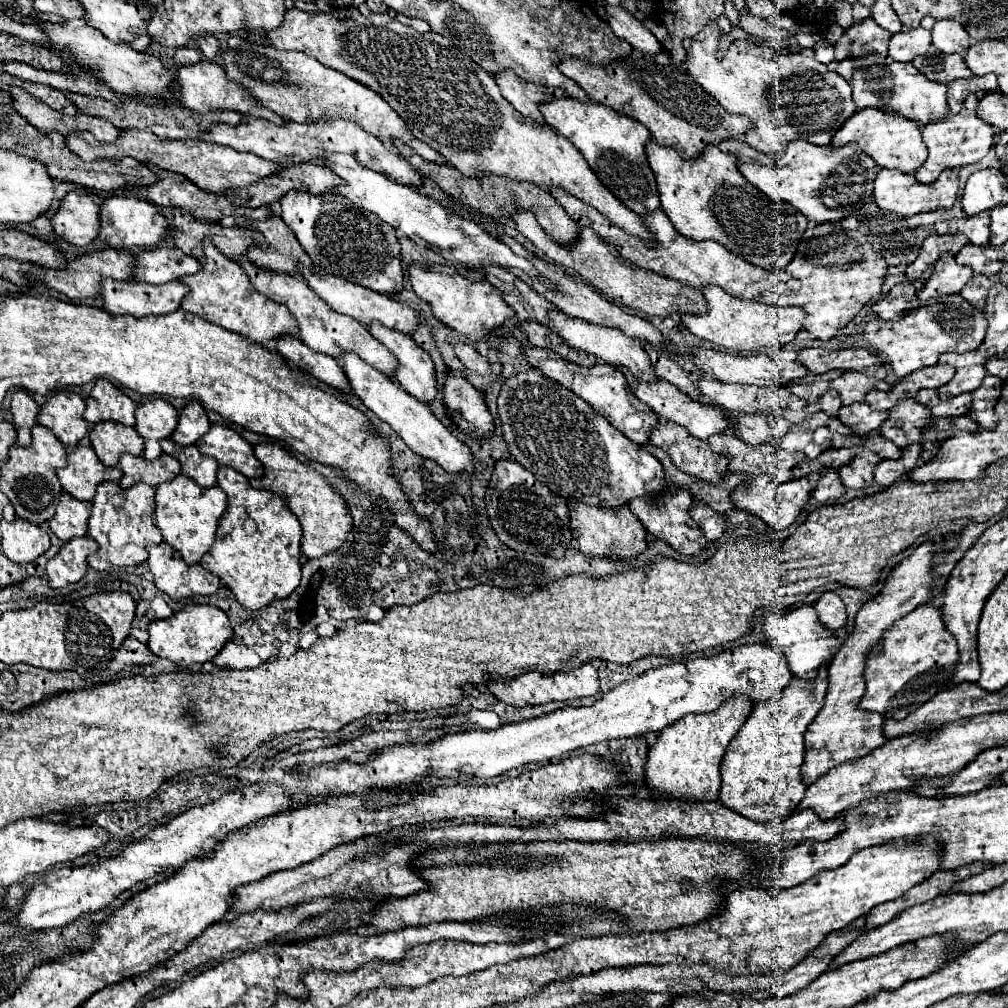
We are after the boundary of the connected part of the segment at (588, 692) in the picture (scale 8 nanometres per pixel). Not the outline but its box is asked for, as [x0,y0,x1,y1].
[487,662,599,706]

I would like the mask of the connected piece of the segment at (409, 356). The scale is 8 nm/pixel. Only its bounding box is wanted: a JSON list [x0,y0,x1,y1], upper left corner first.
[369,324,437,402]

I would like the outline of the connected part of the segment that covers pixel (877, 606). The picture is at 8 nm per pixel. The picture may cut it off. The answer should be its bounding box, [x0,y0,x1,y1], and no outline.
[803,540,935,784]

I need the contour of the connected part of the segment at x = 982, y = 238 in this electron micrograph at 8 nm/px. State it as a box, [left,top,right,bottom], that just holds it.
[939,212,989,244]

